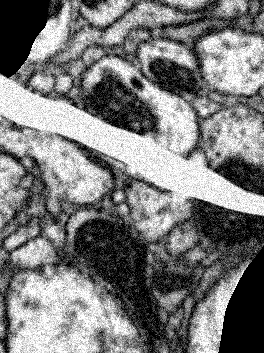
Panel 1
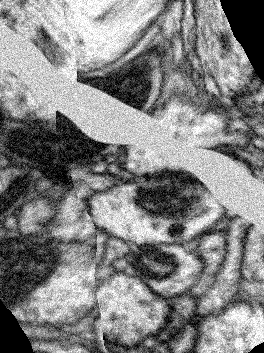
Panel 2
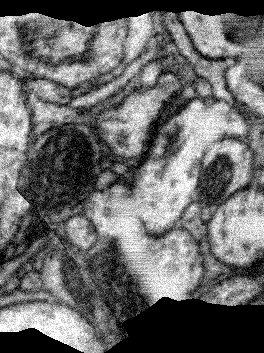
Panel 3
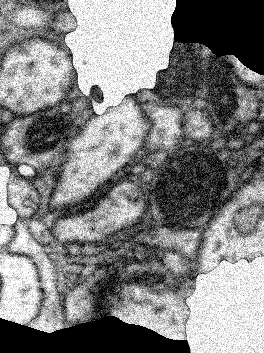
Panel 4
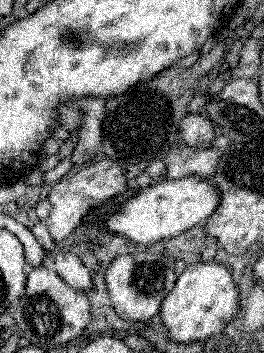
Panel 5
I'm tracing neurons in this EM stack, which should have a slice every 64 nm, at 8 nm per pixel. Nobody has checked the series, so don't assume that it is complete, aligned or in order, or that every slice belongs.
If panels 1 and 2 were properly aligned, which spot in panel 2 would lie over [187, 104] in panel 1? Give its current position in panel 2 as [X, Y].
[132, 240]

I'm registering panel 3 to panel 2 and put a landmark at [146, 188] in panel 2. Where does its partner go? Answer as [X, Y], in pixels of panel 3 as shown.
[153, 148]

